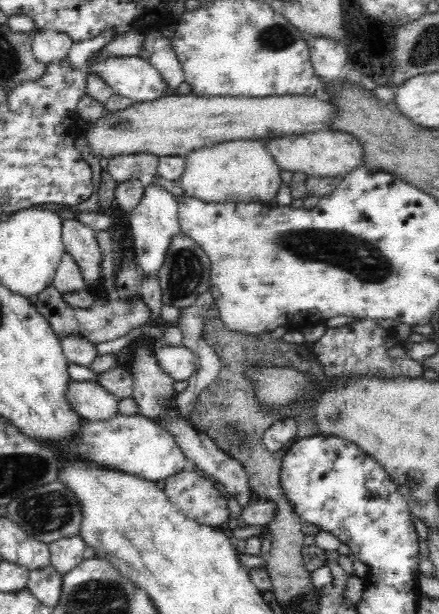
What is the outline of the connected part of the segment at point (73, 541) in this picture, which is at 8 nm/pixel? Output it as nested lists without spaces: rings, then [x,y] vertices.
[[[77,535],[59,538],[49,543],[48,547],[50,548],[50,565],[63,575],[83,560],[83,550],[86,544]]]

